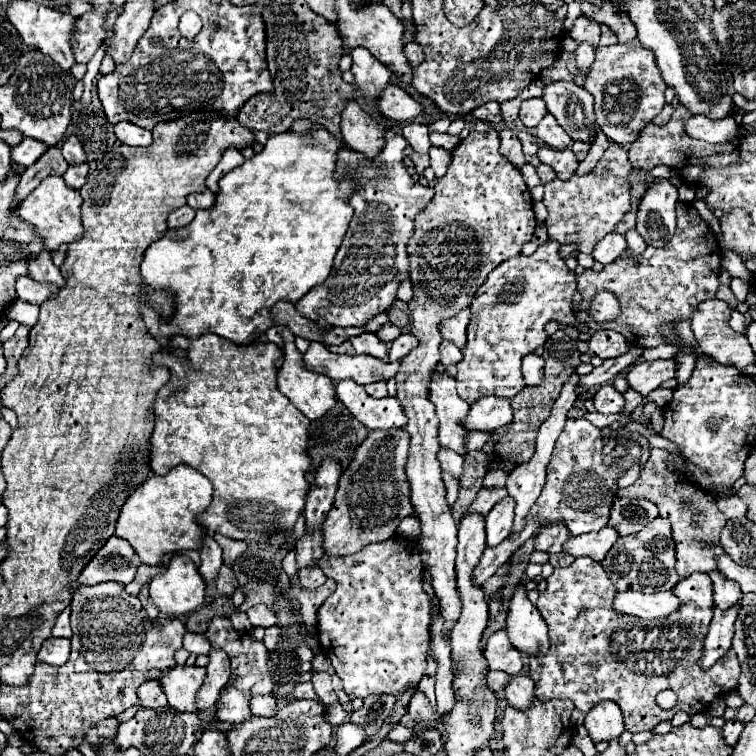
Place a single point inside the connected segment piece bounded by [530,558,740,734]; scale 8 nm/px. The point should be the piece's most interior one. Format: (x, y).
(595, 655)

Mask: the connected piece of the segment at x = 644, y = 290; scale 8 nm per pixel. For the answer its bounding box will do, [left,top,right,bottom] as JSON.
[576,202,720,348]

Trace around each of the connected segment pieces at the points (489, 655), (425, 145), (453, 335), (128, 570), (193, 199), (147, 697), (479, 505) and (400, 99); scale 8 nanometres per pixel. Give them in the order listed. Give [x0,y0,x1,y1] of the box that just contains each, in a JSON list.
[[484,630,524,676],[402,122,432,154],[440,308,470,348],[76,536,140,588],[188,190,216,210],[138,680,166,708],[468,486,508,516],[376,84,422,122]]

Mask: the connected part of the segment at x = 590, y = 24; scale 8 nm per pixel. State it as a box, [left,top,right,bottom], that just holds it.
[568,14,600,48]

